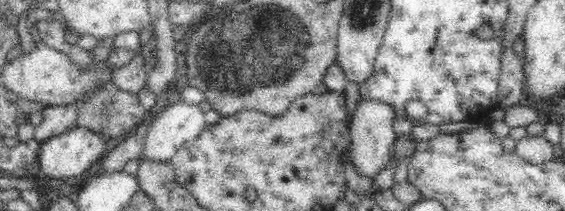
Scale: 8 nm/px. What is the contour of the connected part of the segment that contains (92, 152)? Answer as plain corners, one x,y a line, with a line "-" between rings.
74,126
63,132
56,133
43,143
39,143
38,167
40,176
44,179
63,179
76,177
86,169
90,169
93,163
97,163
106,155
106,136
86,127

